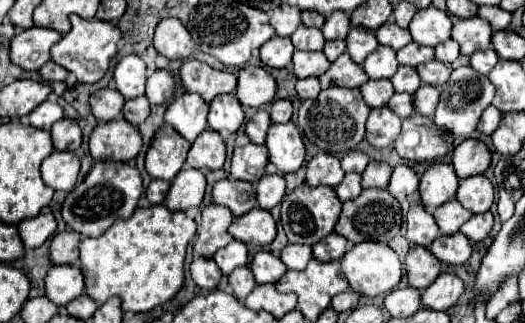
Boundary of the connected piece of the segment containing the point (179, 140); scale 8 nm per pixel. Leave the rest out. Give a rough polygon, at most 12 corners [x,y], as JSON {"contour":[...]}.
{"contour":[[162,126],[146,152],[146,172],[172,180],[190,142]]}

